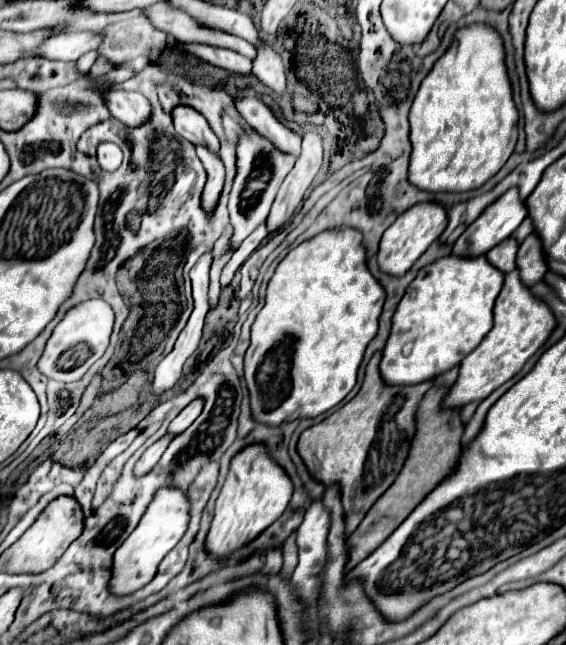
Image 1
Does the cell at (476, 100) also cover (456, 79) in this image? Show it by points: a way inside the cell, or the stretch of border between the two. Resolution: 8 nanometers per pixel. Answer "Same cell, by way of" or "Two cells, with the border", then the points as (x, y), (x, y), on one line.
Same cell, by way of (470, 87)

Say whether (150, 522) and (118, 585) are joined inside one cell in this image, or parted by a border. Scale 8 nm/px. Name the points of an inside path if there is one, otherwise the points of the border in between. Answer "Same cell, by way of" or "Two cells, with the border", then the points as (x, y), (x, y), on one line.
Same cell, by way of (136, 554)

